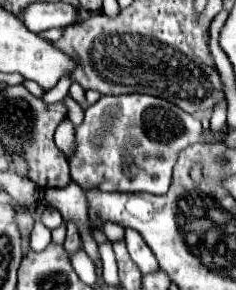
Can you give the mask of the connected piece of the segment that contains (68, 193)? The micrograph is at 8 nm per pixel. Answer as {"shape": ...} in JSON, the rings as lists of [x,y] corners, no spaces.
{"shape":[[[69,183],[63,189],[47,189],[47,197],[43,197],[43,203],[59,209],[65,221],[73,221],[79,227],[79,233],[83,239],[83,249],[95,261],[99,257],[97,255],[99,251],[97,251],[97,243],[93,241],[93,235],[91,235],[89,205],[87,205],[87,197],[85,197],[83,189],[75,187],[73,183]]]}

